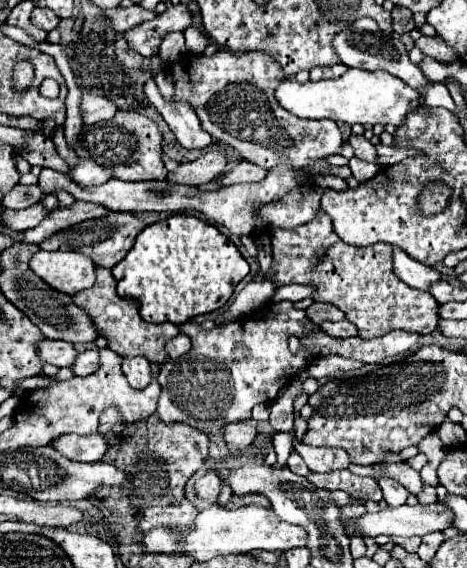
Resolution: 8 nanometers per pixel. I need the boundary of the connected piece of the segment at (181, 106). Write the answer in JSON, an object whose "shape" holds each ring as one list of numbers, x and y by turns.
{"shape":[[153,79,145,83,145,95,147,99,155,105,155,109,161,113,181,147,185,149,205,149,215,143,215,139,203,131,201,121,197,119,195,111,187,103,177,103,177,101,167,101,161,97,157,85]]}

